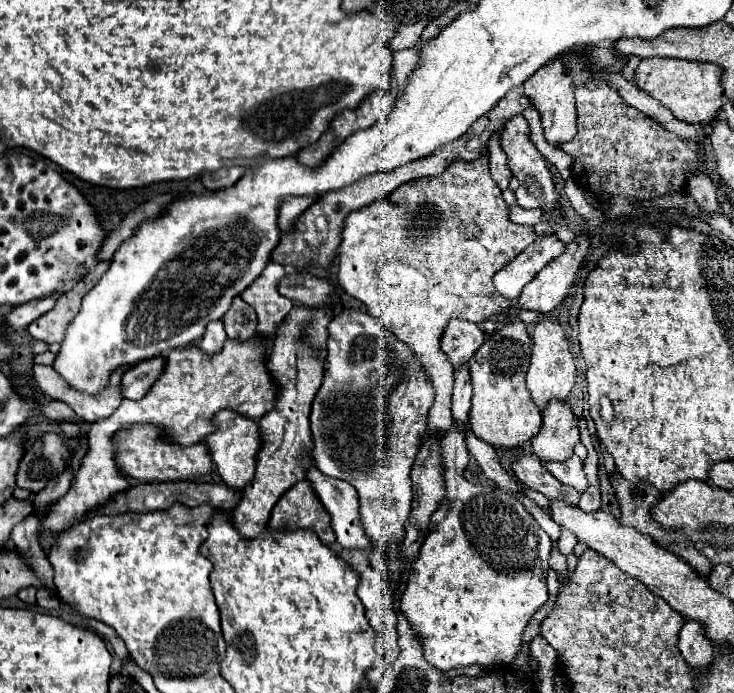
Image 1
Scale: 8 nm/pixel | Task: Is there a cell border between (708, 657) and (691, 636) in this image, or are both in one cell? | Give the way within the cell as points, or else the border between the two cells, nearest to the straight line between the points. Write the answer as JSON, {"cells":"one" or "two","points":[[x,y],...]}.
{"cells":"one","points":[[695,660],[684,648]]}

